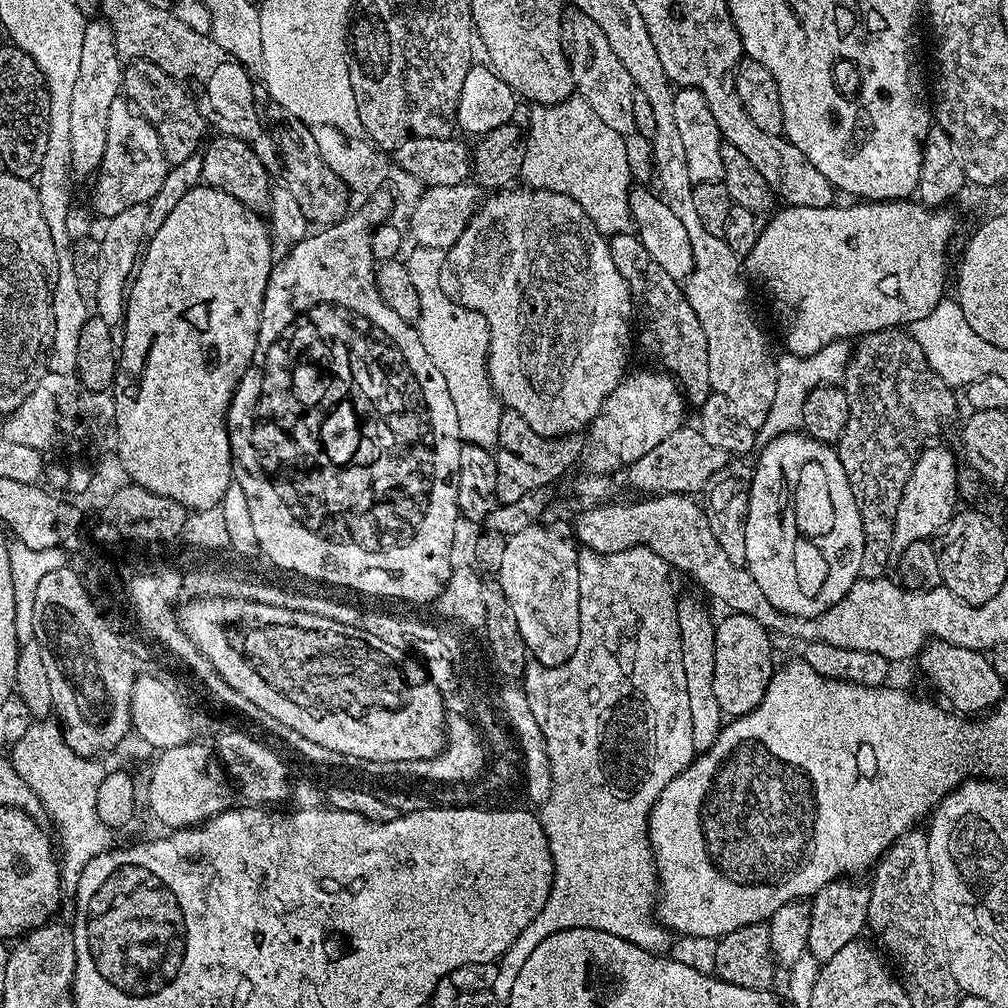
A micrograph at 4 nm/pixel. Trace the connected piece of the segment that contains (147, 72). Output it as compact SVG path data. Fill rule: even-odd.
M149 59L129 61L123 67L122 82L125 97L155 126L159 141L162 142L164 157L167 158L169 165L186 163L196 148L198 147L198 150L203 145L202 136L205 130L208 130L208 123L193 93L183 81L176 80Z

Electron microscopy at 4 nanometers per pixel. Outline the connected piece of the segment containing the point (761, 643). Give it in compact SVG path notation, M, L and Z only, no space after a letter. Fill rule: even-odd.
M733 612L726 615L716 628L714 692L725 715L735 718L761 704L776 665L769 629L752 615Z

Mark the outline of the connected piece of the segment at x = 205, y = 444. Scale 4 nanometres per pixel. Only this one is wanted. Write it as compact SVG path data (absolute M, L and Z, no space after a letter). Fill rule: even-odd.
M199 186L192 188L168 213L160 225L147 237L142 259L134 273L126 297L122 339L118 344L120 372L126 374L136 383L136 392L115 393L116 401L116 435L114 448L119 452L124 463L126 474L131 483L142 486L146 490L154 490L154 494L162 494L166 498L174 498L182 507L189 510L214 508L226 494L226 490L234 483L234 465L232 463L232 447L228 437L228 404L236 393L242 374L250 366L254 358L254 350L258 342L260 329L260 311L266 294L268 279L274 267L274 241L270 235L269 225L265 217L257 209L248 208L238 198L221 188Z

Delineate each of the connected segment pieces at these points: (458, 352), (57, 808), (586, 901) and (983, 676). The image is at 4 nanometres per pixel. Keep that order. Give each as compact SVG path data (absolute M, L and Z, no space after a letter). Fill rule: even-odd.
M416 250L412 260L407 261L420 299L422 315L418 321L418 327L422 346L426 346L430 358L438 362L446 378L446 386L450 386L450 398L454 398L454 410L458 410L458 430L461 441L478 444L489 450L495 449L498 442L498 424L505 409L496 394L496 387L492 385L491 377L488 376L490 326L481 312L473 312L471 308L463 306L440 308L442 260L439 255L432 254L424 264L423 255L425 256L423 251Z
M33 722L33 724L29 727L29 732L24 734L20 741L16 744L11 745L10 755L12 757L12 764L18 770L20 777L24 779L34 790L35 794L42 801L43 807L45 809L49 808L50 811L53 812L54 815L60 819L60 824L64 827L64 852L62 856L62 868L65 873L72 872L72 874L79 874L83 868L91 862L92 859L95 858L98 854L102 854L103 852L108 851L109 848L113 847L114 840L112 840L112 836L114 836L113 829L109 828L108 825L100 823L100 819L98 818L98 814L96 813L96 799L98 798L98 786L102 786L102 782L104 781L104 773L106 771L105 765L102 766L99 763L101 762L96 758L89 758L86 756L80 755L79 752L76 751L75 748L72 747L71 744L68 743L65 733L62 731L61 725L59 723L53 722L53 724L48 724L52 722Z
M647 546L626 548L621 552L581 551L581 636L578 638L578 650L574 650L572 657L556 668L540 666L535 669L537 672L529 671L523 677L522 683L527 689L534 717L542 726L542 734L546 738L546 748L553 774L553 790L550 792L550 798L546 798L546 802L539 809L538 819L544 825L544 833L552 850L554 883L546 900L546 906L540 911L538 918L534 918L534 922L530 922L530 926L526 926L526 930L522 930L522 934L518 934L516 941L504 951L504 955L498 961L500 973L498 978L494 978L494 986L491 990L497 1001L506 1002L510 998L510 994L514 990L514 981L518 979L518 974L522 971L522 965L526 963L526 958L530 958L530 954L534 954L534 946L538 946L538 942L542 942L550 934L558 934L562 930L597 928L603 932L614 934L618 938L626 938L632 944L645 948L647 952L657 954L667 953L668 947L672 944L673 933L653 915L658 908L658 865L649 835L649 816L656 807L656 800L666 790L666 786L670 786L670 782L678 774L682 774L682 770L690 767L697 755L690 720L690 694L686 692L686 666L682 664L682 638L678 624L680 609L678 599L676 600L676 588L672 585L672 576L674 577L674 572L669 563Z
M933 638L920 650L918 654L919 660L921 670L944 691L945 698L949 700L947 703L957 713L984 714L989 710L995 709L996 705L1005 699L1006 692L1004 692L1004 687L1006 687L1006 681L998 674L998 670L994 670L991 659L983 651Z

